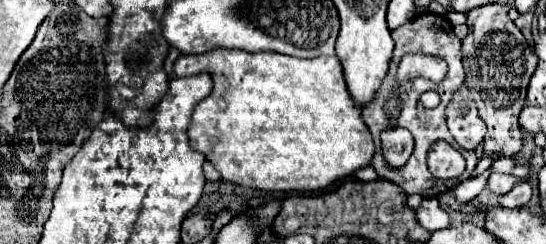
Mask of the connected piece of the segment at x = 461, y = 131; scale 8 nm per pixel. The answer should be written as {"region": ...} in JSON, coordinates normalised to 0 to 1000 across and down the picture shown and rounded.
{"region":[[[848,348],[848,357],[841,357],[841,373],[833,373],[826,422],[819,430],[815,488],[819,488],[819,520],[822,520],[826,553],[837,570],[837,586],[848,611],[859,611],[859,619],[877,611],[892,520],[888,520],[885,488],[877,488],[877,447],[874,447],[870,414],[863,406],[855,348]]]}

